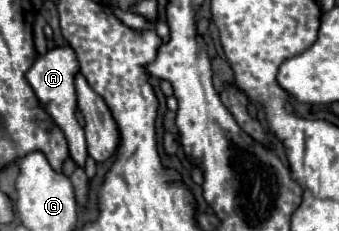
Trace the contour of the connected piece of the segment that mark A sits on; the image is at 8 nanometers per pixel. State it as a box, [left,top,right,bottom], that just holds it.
[26,45,88,167]

